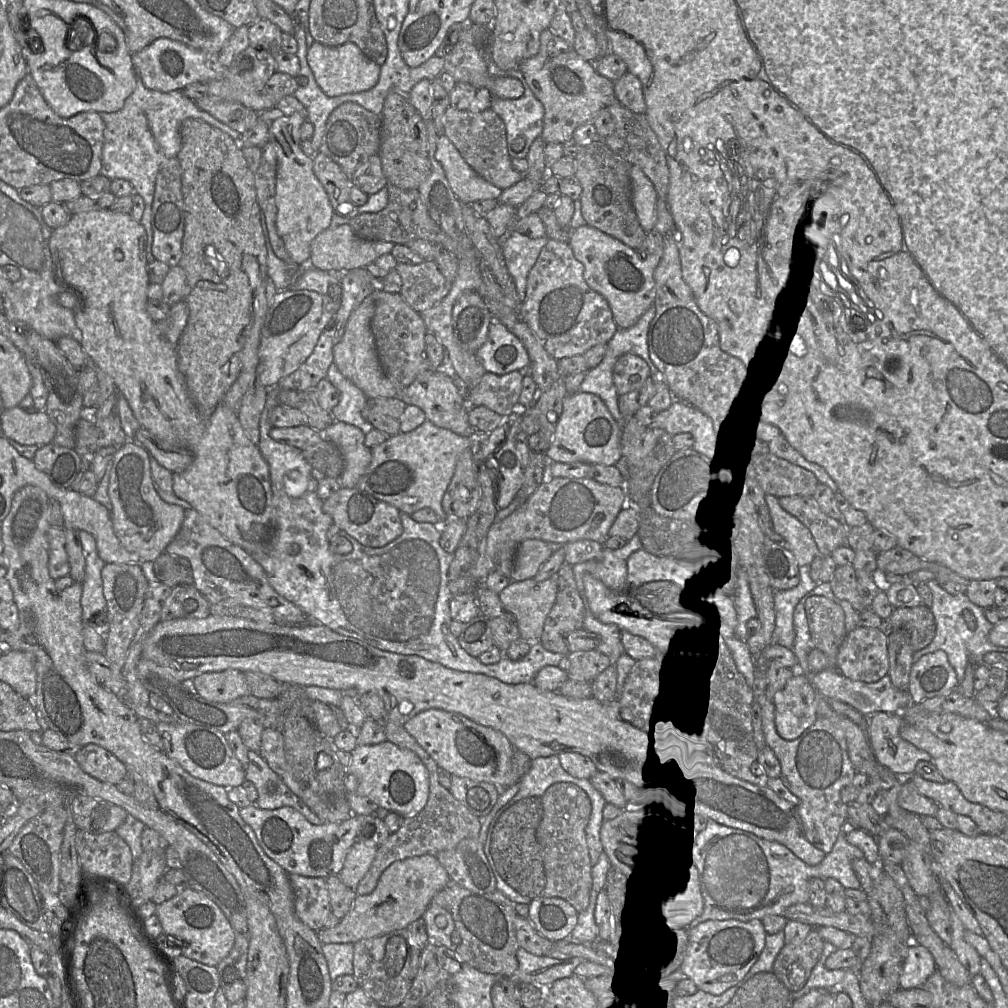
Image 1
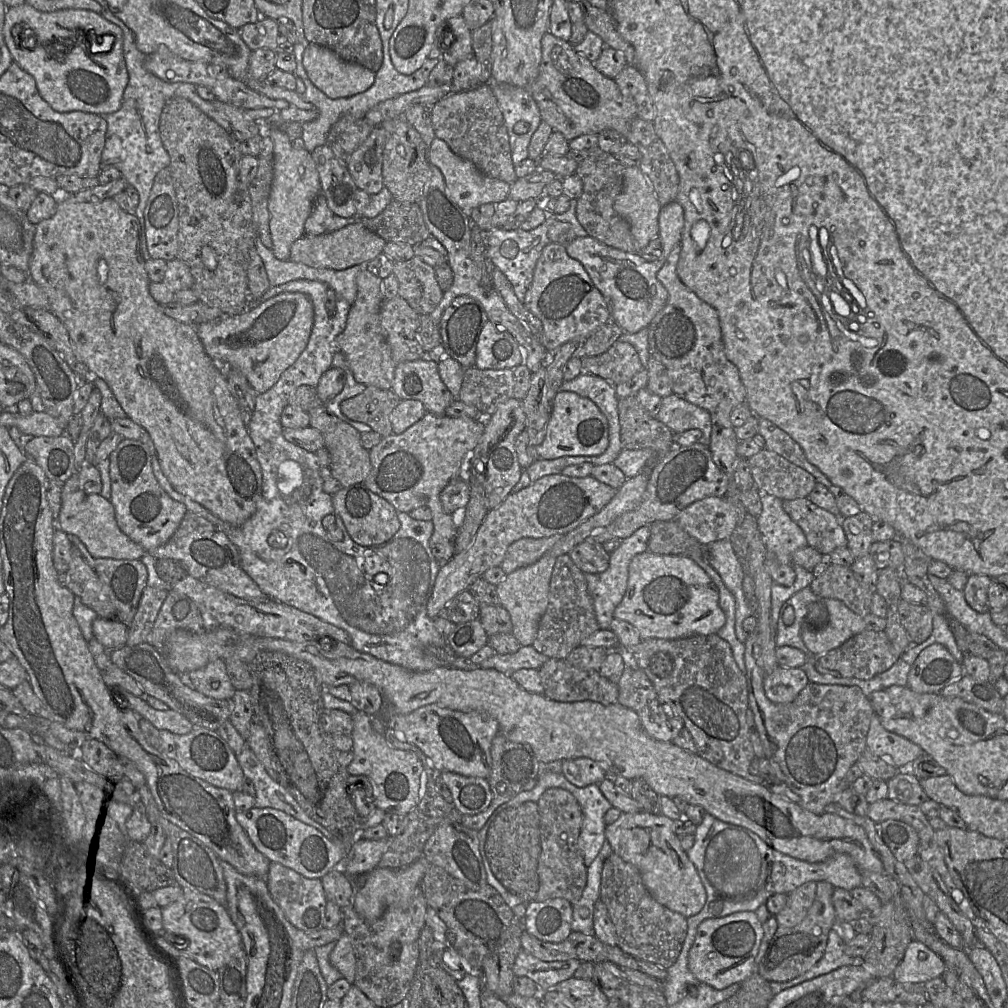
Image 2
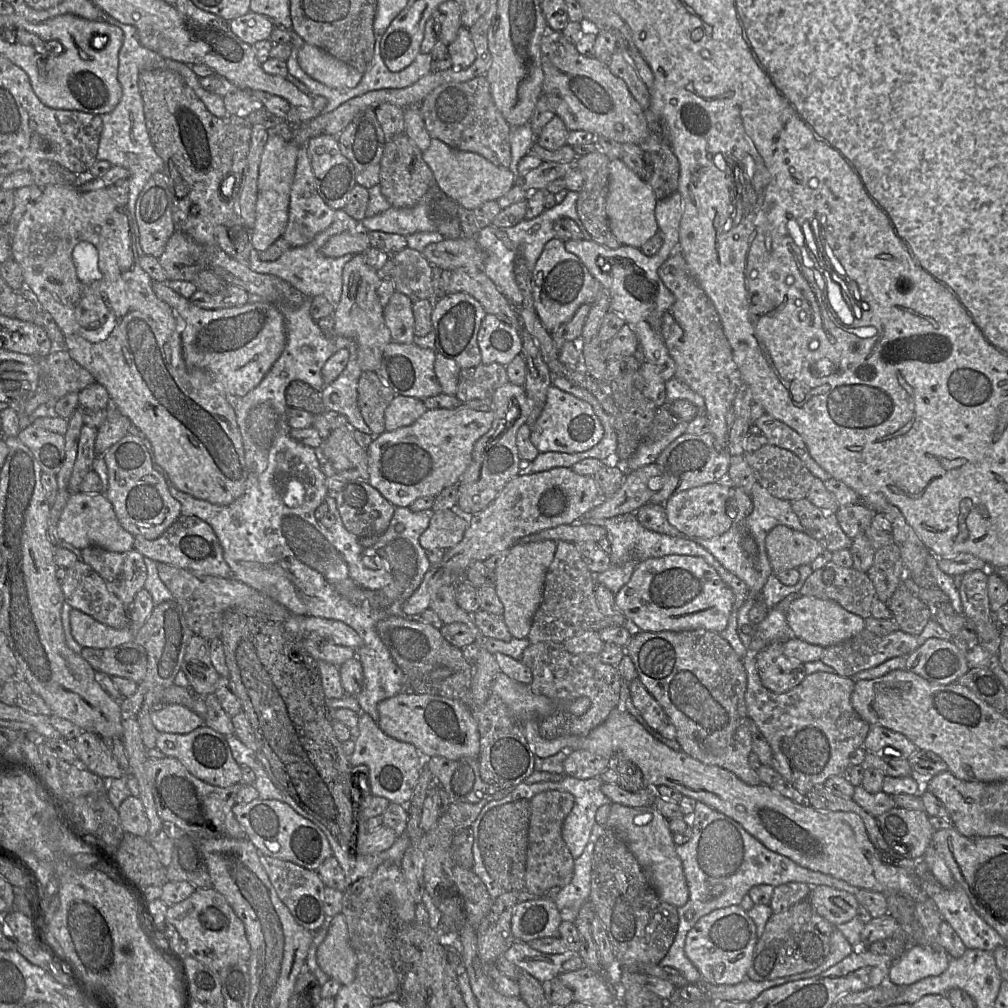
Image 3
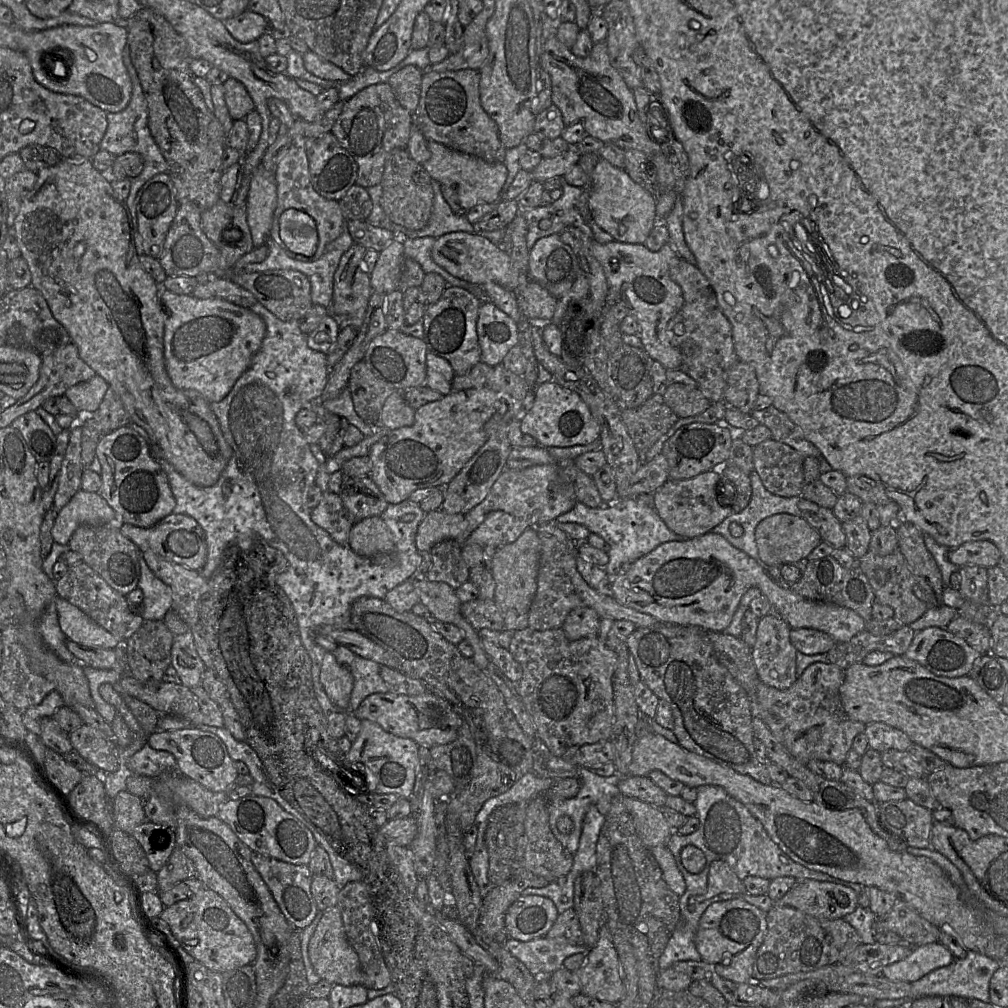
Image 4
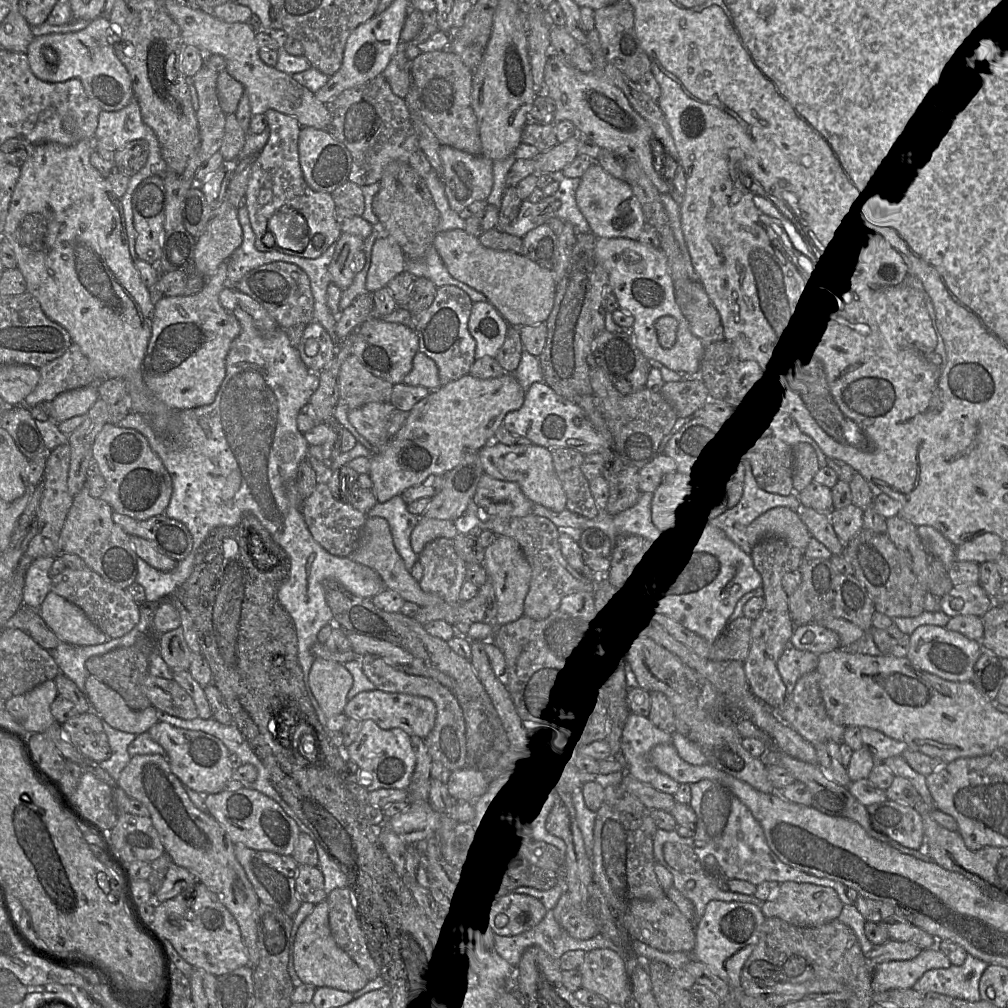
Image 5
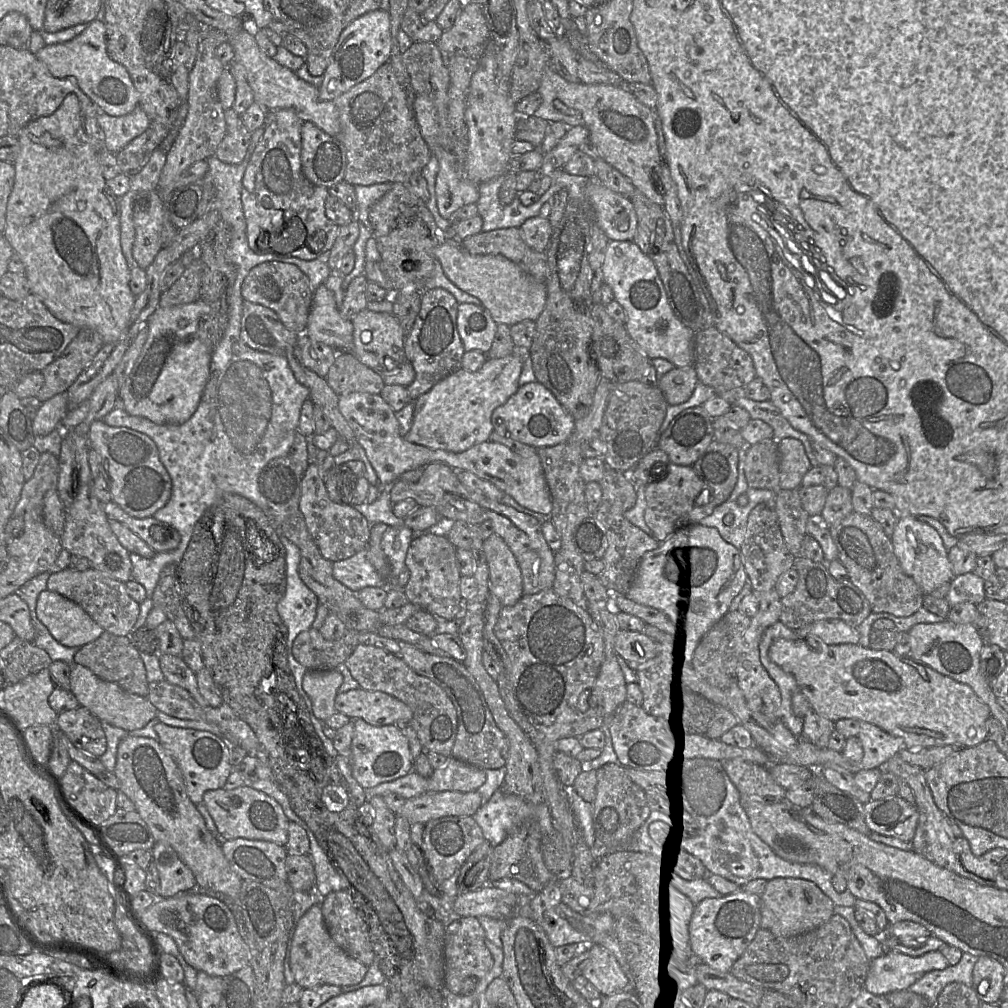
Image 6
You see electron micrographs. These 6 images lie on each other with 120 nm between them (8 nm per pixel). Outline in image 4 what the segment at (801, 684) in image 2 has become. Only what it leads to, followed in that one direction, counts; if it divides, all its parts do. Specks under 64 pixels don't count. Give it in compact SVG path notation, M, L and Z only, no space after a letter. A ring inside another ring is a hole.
M772 611L758 620L756 641L751 647L751 656L759 680L778 690L786 690L797 680L797 650L790 641L791 630L788 623Z

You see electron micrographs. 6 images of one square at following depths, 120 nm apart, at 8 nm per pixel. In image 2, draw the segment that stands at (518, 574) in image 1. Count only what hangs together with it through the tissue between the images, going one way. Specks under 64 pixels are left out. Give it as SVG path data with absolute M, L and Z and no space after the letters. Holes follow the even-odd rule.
M557 534L544 538L521 538L512 543L505 554L501 568L506 574L534 564L543 555L550 552L551 548L564 535Z

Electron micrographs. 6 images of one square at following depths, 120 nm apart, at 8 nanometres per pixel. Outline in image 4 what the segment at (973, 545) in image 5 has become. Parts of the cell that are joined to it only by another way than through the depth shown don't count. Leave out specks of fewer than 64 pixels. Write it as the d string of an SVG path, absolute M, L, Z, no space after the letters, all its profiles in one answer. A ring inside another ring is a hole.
M989 540L968 542L956 549L950 549L949 561L957 567L980 566L991 568L1001 560L998 548Z

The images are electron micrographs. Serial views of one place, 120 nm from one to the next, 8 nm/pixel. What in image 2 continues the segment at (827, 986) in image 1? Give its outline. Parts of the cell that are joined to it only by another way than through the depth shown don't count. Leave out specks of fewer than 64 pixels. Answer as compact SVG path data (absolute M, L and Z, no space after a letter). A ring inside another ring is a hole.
M832 930L828 936L828 942L823 957L818 963L804 974L785 982L770 982L770 988L774 995L784 989L793 987L807 980L828 974L840 967L856 964L859 959L850 957L845 953L846 943Z

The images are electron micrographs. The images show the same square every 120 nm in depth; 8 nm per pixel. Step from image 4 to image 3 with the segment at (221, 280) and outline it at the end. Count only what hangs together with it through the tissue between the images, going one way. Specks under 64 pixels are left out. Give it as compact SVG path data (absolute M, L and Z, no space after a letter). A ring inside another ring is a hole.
M226 284L217 294L208 294L197 290L191 297L190 302L202 309L223 309L243 306L248 303L250 294L243 289Z

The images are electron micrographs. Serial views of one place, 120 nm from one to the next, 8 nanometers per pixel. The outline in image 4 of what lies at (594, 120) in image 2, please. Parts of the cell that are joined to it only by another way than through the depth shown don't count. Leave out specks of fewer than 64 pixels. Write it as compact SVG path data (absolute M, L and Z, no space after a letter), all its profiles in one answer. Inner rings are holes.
M552 36L542 47L539 64L550 77L552 103L561 111L565 126L580 123L589 136L603 143L614 144L623 150L639 150L649 157L663 152L660 143L649 136L646 126L639 118L633 90L627 87L620 74L611 66L605 42L594 43L591 54L587 58L580 58Z

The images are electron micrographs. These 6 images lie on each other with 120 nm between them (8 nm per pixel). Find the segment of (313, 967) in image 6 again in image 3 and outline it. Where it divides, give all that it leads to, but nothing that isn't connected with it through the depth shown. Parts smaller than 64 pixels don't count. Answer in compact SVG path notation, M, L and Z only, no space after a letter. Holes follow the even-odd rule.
M343 914L329 919L327 934L317 948L316 960L321 970L331 979L347 985L356 979L357 956L350 945Z

